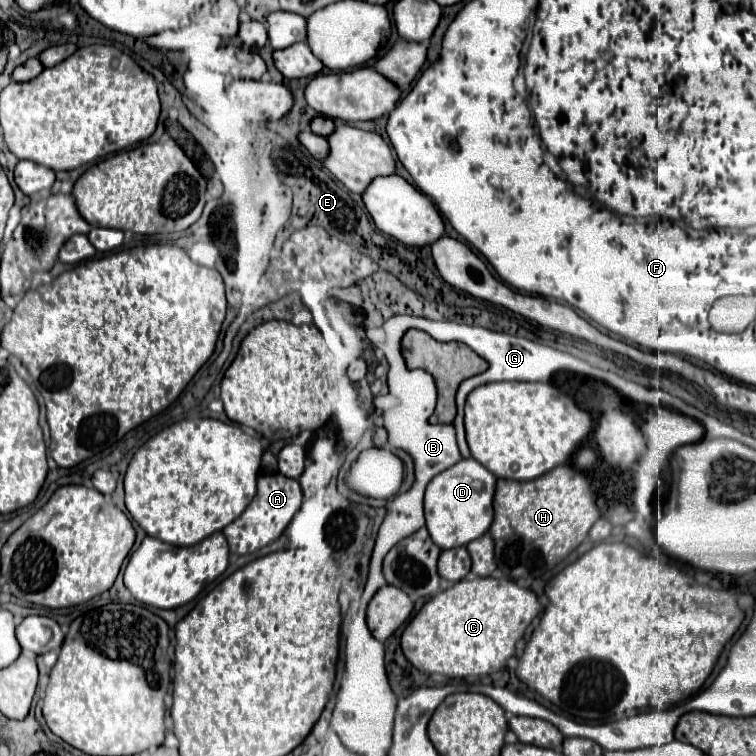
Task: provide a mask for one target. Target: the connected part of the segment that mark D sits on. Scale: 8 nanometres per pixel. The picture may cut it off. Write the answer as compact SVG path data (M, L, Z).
M475 458L457 462L453 468L437 474L425 490L425 526L431 540L441 548L465 546L489 530L493 520L493 492L495 476L483 468Z

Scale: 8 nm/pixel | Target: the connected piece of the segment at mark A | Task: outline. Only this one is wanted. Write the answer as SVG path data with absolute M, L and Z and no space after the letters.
M261 472L257 478L257 494L251 500L251 504L247 506L247 510L229 526L225 526L223 534L229 542L231 552L235 554L249 554L255 552L263 546L267 546L269 542L277 540L283 530L287 528L287 524L291 522L291 518L295 516L295 512L301 506L301 486L297 480L287 478L279 472Z

